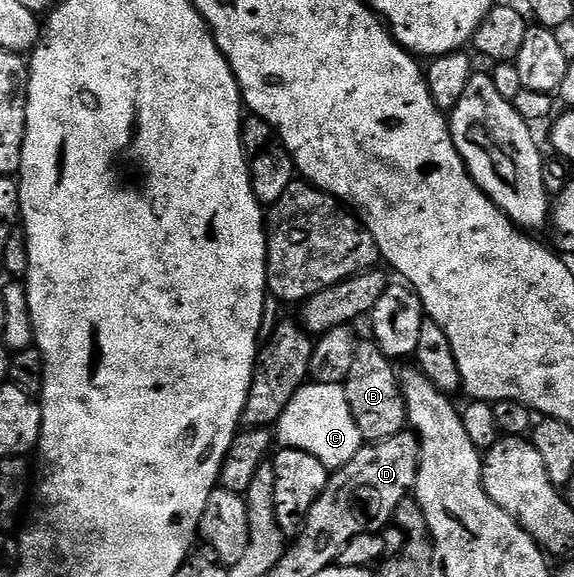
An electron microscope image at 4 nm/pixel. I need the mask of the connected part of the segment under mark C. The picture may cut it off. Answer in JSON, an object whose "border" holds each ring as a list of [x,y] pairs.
{"border":[[[330,383],[304,384],[276,421],[274,437],[285,449],[297,449],[306,451],[306,455],[314,455],[314,459],[318,459],[318,463],[325,465],[329,471],[350,463],[362,447],[358,423],[354,423],[343,385]]]}

